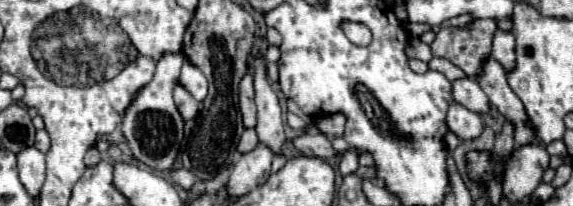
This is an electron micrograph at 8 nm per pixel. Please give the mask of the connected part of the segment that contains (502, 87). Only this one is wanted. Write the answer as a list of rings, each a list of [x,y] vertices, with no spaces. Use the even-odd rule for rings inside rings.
[[[494,58],[484,62],[482,74],[476,78],[480,88],[490,98],[490,104],[498,108],[498,112],[514,126],[514,140],[516,146],[526,146],[534,142],[536,130],[528,124],[528,114],[522,100],[512,92],[506,80],[506,70]]]

